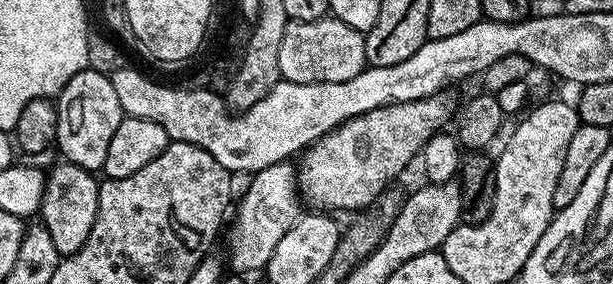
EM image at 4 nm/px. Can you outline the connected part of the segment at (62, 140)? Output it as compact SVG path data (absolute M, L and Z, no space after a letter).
M88 69L77 73L65 85L65 89L57 96L56 137L55 143L64 160L76 163L81 169L92 173L102 172L105 156L109 154L109 141L113 141L113 133L117 133L117 125L125 117L121 109L121 101L117 101L117 93L113 90L110 74L102 75L99 71Z

